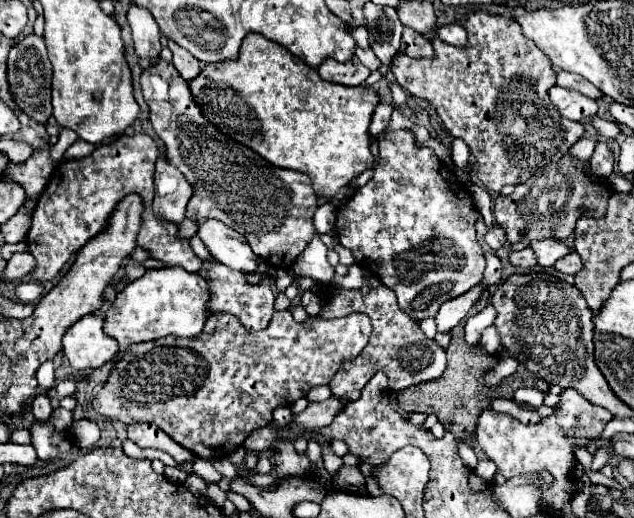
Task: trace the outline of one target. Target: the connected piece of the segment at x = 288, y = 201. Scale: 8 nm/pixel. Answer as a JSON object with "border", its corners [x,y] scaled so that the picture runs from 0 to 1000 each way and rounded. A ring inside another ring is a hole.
{"border":[[[248,116],[232,131],[222,143],[222,170],[238,212],[238,239],[257,270],[267,313],[285,328],[304,363],[295,421],[349,425],[386,456],[409,498],[431,517],[456,521],[497,452],[494,413],[500,405],[500,375],[491,363],[487,340],[437,324],[396,286],[349,259],[311,208],[295,158],[270,120]]]}

